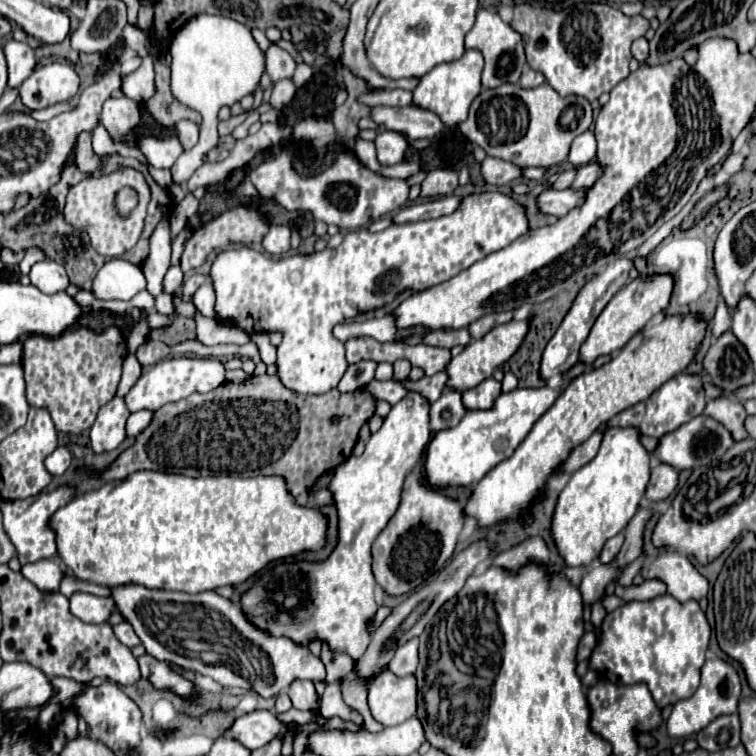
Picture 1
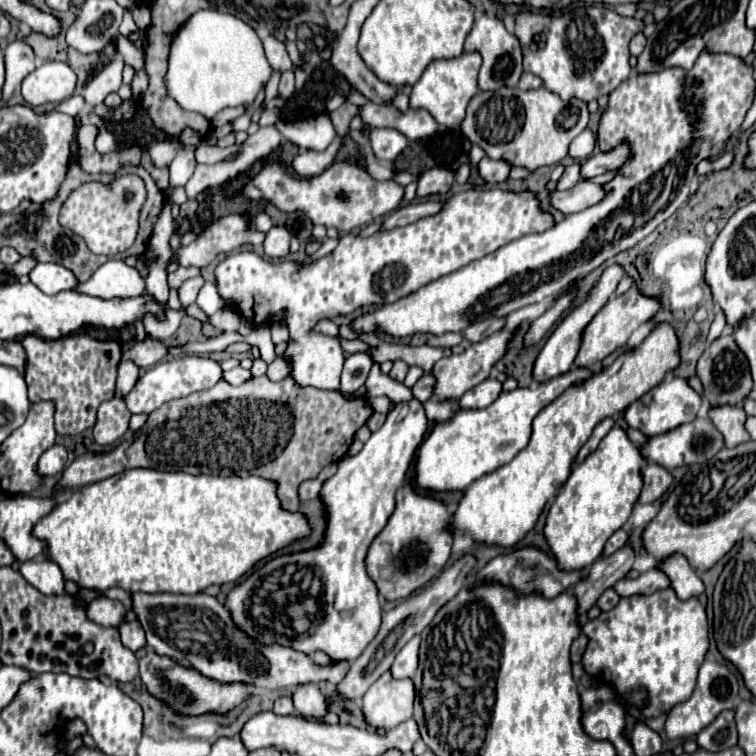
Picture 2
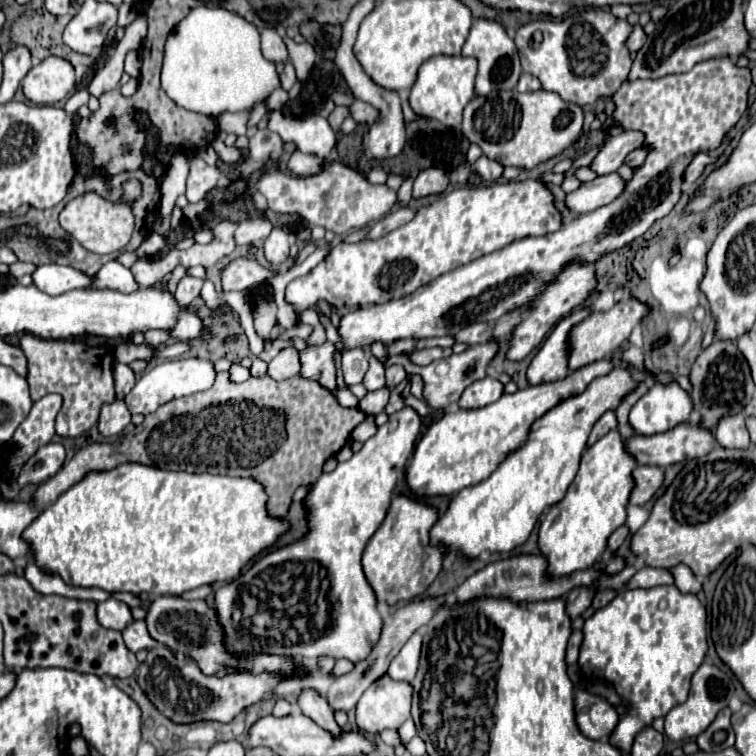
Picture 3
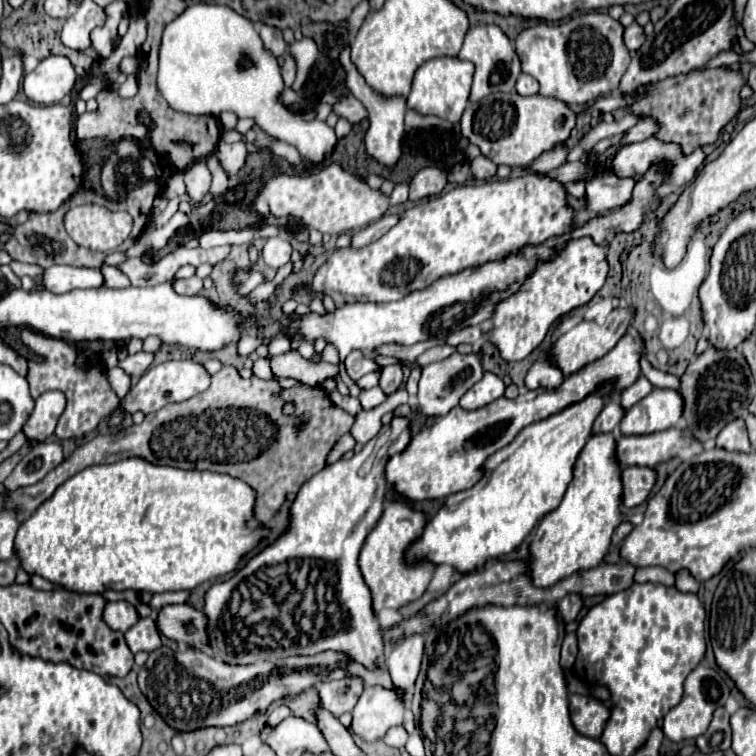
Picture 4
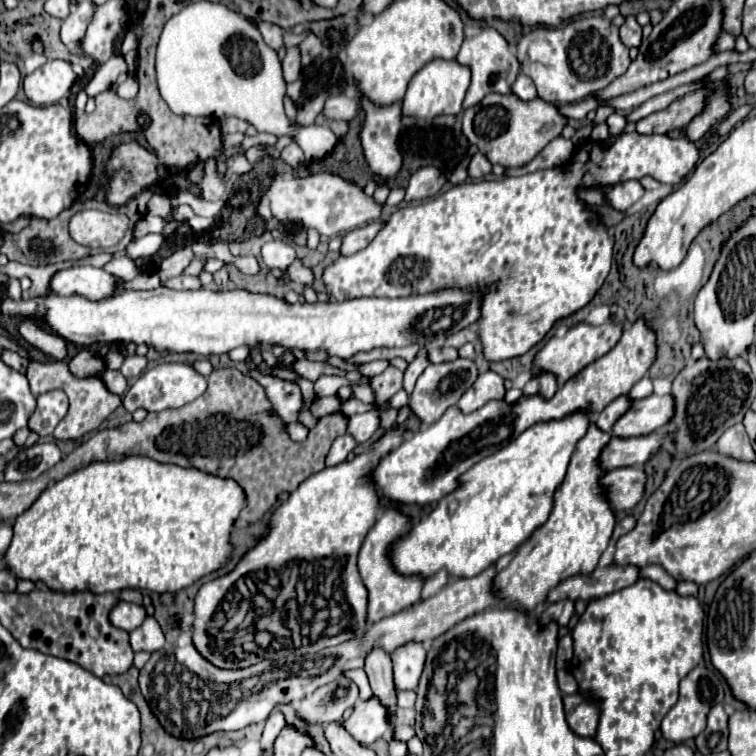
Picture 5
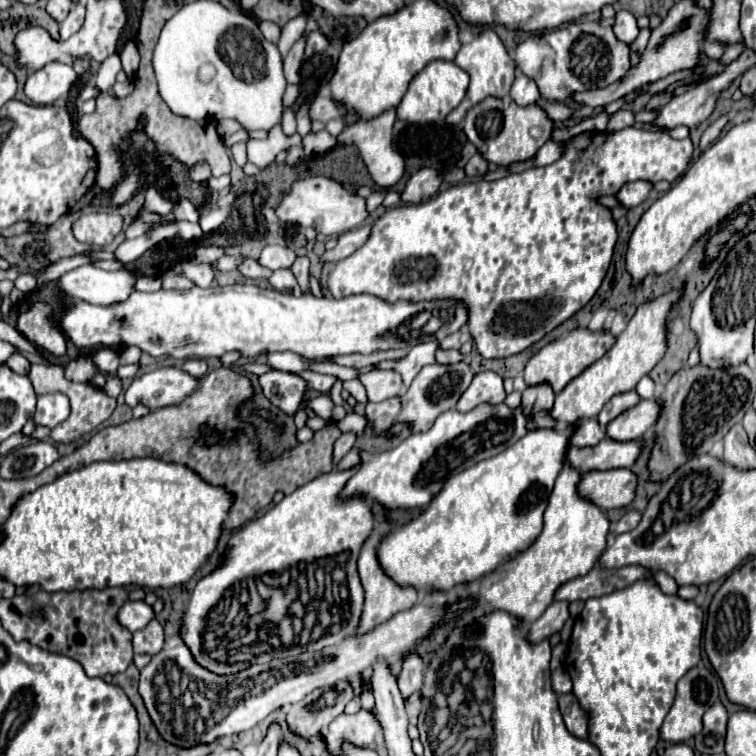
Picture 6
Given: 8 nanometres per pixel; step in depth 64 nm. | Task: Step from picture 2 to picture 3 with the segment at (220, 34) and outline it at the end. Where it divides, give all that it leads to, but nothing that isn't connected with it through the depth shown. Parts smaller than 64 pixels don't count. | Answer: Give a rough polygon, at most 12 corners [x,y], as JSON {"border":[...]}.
{"border":[[194,8],[168,36],[162,88],[206,116],[280,86],[260,34]]}

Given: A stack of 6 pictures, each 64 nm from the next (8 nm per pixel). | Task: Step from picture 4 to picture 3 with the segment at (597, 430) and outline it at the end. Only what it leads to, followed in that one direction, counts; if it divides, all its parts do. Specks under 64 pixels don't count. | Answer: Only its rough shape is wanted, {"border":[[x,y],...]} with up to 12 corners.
{"border":[[606,412],[588,438],[588,448],[616,428],[614,412]]}

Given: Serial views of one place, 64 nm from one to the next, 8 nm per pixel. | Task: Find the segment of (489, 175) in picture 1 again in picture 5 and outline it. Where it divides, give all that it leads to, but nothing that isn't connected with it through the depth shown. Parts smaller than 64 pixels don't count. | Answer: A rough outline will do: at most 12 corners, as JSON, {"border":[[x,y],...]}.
{"border":[[484,154],[470,160],[470,178],[482,180],[492,174],[492,164]]}

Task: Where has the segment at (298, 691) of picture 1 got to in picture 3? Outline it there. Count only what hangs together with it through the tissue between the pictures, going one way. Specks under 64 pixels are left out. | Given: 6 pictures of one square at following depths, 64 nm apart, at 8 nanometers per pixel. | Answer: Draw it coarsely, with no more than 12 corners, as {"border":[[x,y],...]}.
{"border":[[304,688],[296,700],[302,714],[340,734],[332,708],[316,690]]}

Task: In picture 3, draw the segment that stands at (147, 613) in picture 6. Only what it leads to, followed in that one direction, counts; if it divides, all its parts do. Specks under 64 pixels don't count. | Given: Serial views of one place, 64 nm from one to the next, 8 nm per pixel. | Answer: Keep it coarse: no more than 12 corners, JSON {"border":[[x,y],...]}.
{"border":[[114,598],[98,602],[96,616],[104,628],[124,630],[130,608]]}

